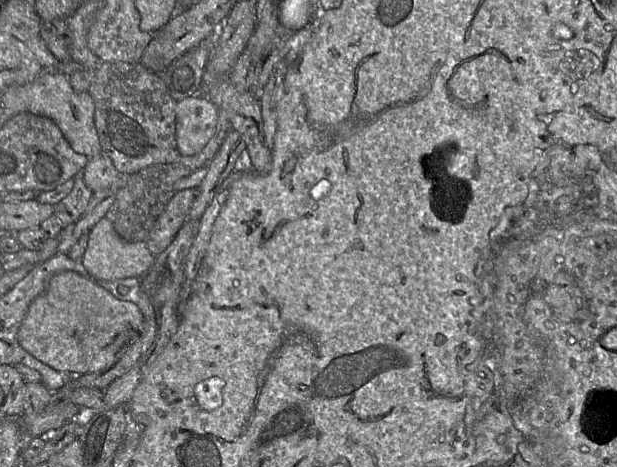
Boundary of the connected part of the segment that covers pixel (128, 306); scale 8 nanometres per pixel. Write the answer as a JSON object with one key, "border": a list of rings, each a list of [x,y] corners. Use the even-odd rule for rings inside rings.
{"border":[[[74,271],[54,275],[46,290],[30,304],[17,333],[20,346],[56,371],[82,375],[110,368],[134,345],[143,331],[144,317],[137,305],[115,298],[105,288]]]}

